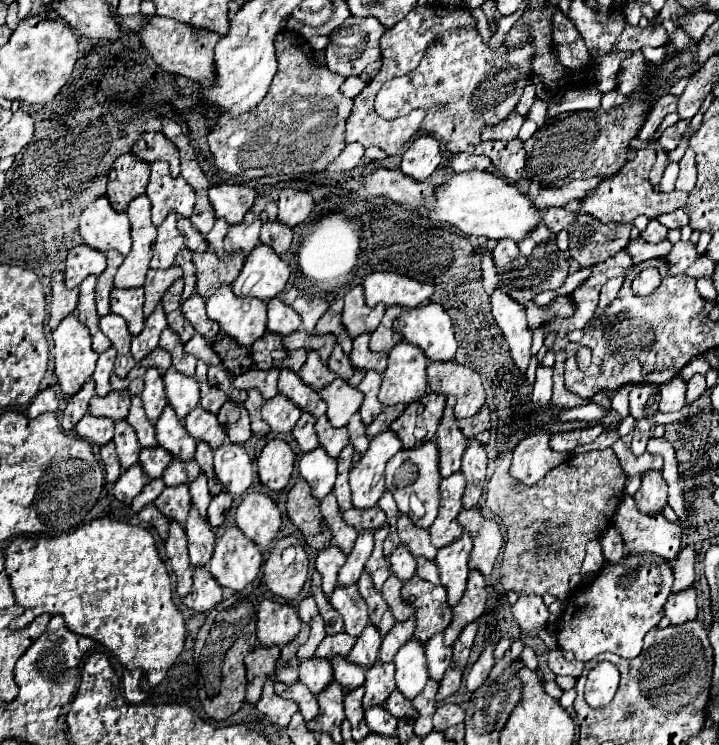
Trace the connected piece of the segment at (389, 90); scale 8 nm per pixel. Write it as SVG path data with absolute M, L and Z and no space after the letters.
M462 26L462 28L446 30L428 44L424 58L414 72L402 76L402 78L392 78L380 88L380 92L376 94L376 112L382 118L398 118L398 116L408 114L414 108L422 108L422 110L426 110L426 118L422 120L420 130L416 134L434 136L452 154L460 154L460 152L472 154L474 146L480 142L482 128L502 122L506 118L506 114L516 110L520 96L526 88L526 82L534 74L532 60L536 54L538 52L534 46L516 48L516 46L502 44L498 50L490 50L488 44L482 42L482 36L478 34L476 28Z

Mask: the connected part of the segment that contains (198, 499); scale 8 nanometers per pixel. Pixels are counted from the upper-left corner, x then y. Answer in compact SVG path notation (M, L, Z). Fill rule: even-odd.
M200 474L198 480L194 484L190 484L190 494L192 494L192 504L198 508L202 520L206 520L206 510L208 510L208 504L212 500L210 492L208 492L208 486L206 486L206 476Z

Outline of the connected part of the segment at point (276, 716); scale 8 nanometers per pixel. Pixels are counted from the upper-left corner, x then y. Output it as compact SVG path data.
M266 680L266 686L264 686L264 692L262 692L262 698L260 702L256 704L256 708L268 716L268 720L278 726L278 728L286 728L292 714L298 712L298 704L294 704L294 700L284 700L280 696L274 694L274 688L272 688L272 680Z

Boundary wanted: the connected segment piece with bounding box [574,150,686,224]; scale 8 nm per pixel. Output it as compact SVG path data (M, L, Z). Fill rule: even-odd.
M638 150L636 158L628 164L624 164L624 168L616 176L612 176L610 180L602 180L594 188L594 192L588 192L582 198L582 206L574 214L576 216L578 214L592 214L596 220L608 224L608 222L632 222L640 214L644 214L648 218L656 218L658 214L682 208L686 204L686 194L680 194L678 190L670 192L670 194L656 192L652 188L652 184L648 182L648 172L654 164L654 158L650 156L653 155L651 151L653 150ZM638 155L642 155L642 158Z

